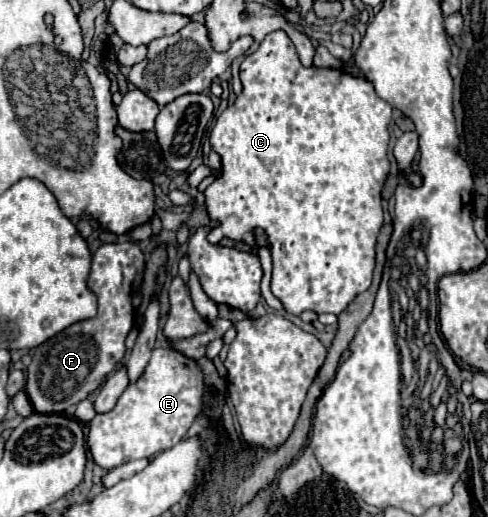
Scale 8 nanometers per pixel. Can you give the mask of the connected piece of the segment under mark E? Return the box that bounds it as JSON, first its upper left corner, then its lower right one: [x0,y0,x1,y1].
[88,347,204,471]

